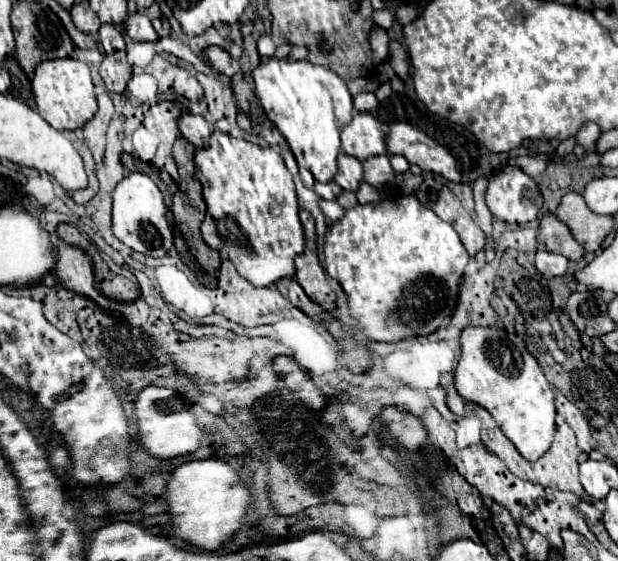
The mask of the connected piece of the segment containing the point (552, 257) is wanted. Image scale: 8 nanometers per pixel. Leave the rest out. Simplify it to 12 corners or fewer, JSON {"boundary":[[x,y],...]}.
{"boundary":[[546,249],[536,251],[536,269],[556,277],[568,269],[568,259]]}

